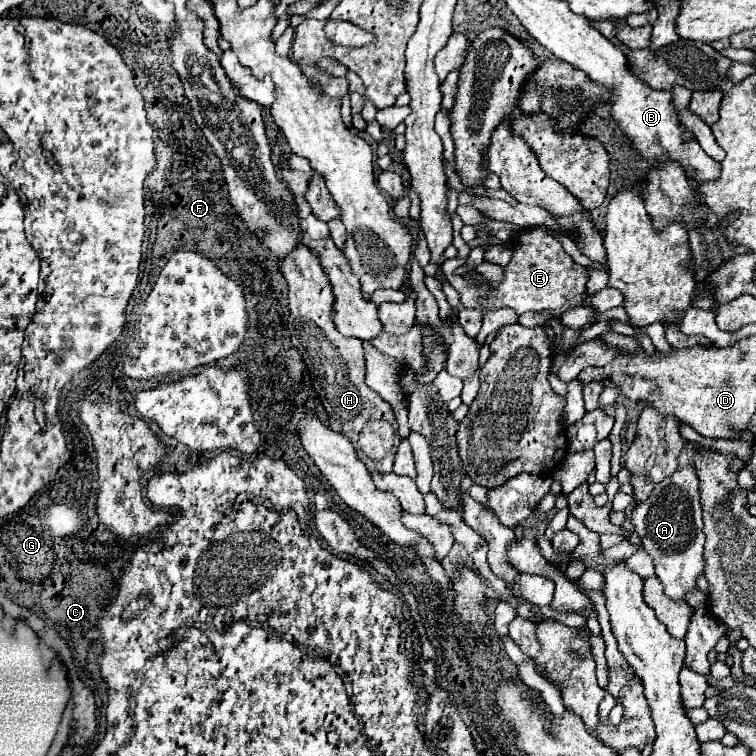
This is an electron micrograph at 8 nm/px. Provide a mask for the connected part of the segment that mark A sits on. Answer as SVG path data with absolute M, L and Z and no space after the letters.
M695 465L679 467L673 477L665 477L647 501L641 501L631 511L631 525L641 537L643 549L655 561L655 575L665 587L665 595L673 601L685 601L685 595L697 589L697 577L703 575L703 509L699 497L699 477Z

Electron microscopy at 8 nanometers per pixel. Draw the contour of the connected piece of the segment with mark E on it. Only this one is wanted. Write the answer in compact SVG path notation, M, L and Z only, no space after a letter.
M529 227L521 231L521 239L513 243L513 259L505 267L505 281L495 289L493 295L485 295L481 299L483 309L511 307L519 315L525 311L551 311L553 317L559 317L567 307L577 305L581 301L581 293L585 291L587 271L583 265L575 263L559 239L547 233L543 227Z

